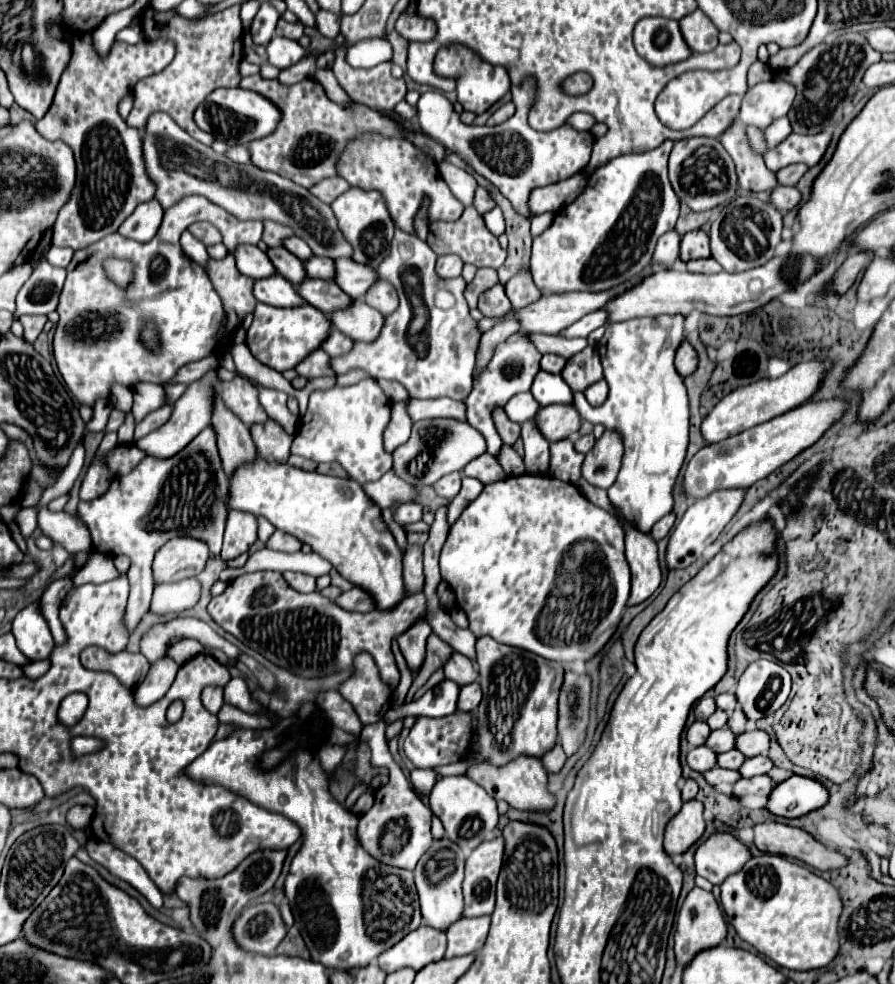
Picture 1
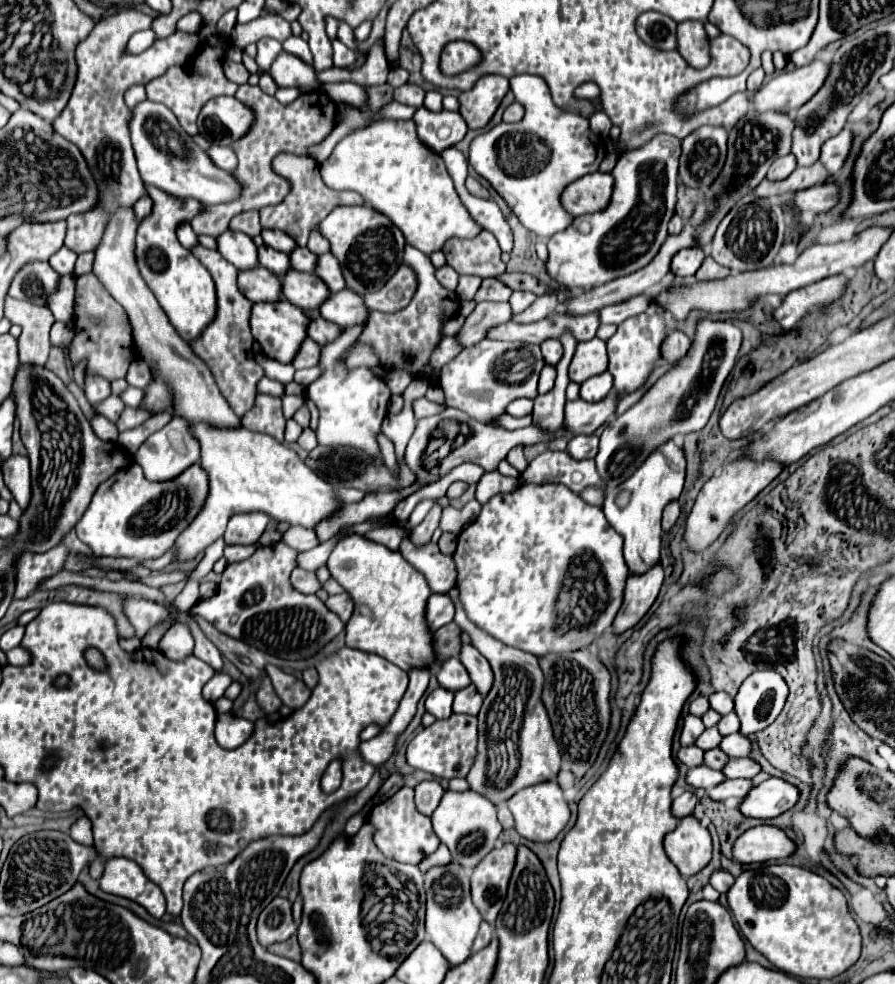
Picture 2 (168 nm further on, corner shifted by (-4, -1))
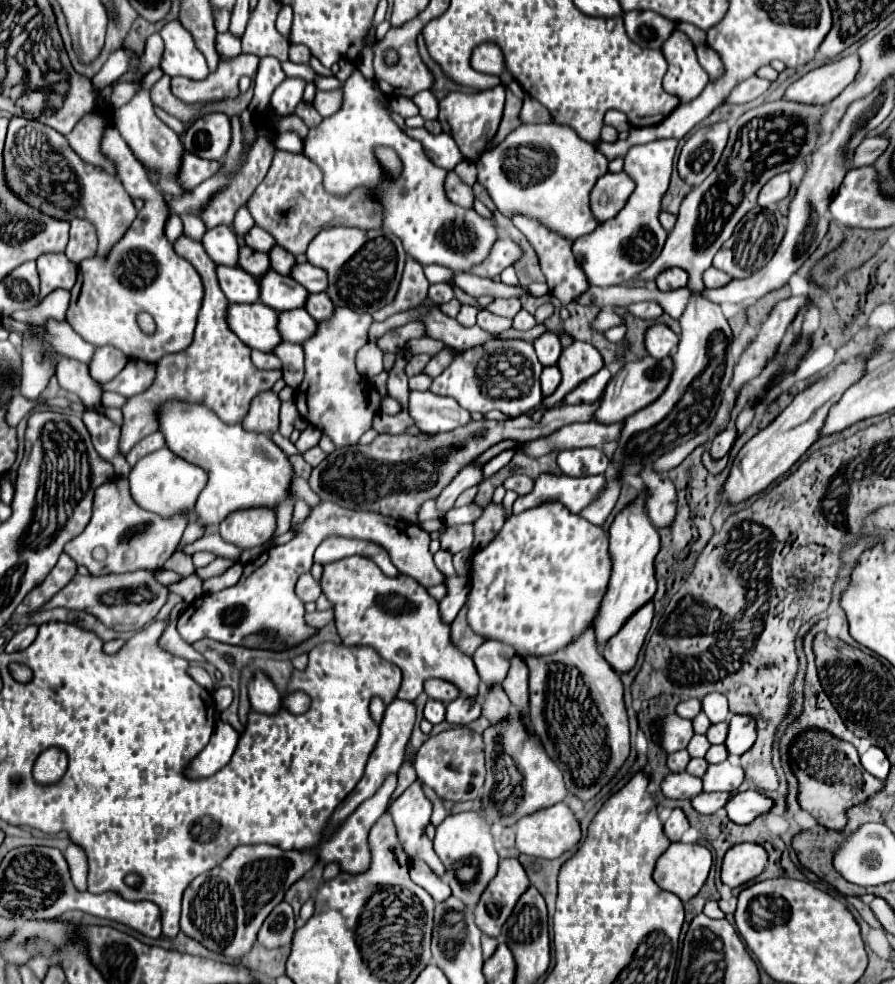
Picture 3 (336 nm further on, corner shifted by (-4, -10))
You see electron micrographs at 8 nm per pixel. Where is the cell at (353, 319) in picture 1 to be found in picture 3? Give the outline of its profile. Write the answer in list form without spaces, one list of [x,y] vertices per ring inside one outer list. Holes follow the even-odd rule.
[[[310,293],[306,299],[304,309],[316,319],[322,321],[326,317],[330,317],[330,313],[334,313],[334,303],[330,301],[330,297],[326,297],[326,293]]]

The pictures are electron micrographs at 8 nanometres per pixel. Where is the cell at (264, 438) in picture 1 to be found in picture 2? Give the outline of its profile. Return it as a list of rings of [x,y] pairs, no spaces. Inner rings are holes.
[[[258,394],[256,406],[250,412],[246,412],[246,416],[242,416],[244,428],[252,432],[268,434],[278,442],[284,442],[284,424],[286,424],[286,418],[282,416],[280,398],[264,396],[264,394]]]

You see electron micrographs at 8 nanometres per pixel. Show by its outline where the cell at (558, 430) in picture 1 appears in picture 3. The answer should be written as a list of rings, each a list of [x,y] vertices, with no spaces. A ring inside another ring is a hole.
[[[668,355],[664,359],[642,357],[638,361],[624,363],[624,367],[610,379],[610,383],[606,387],[606,397],[600,405],[600,409],[596,411],[594,419],[600,421],[600,423],[616,423],[616,421],[628,419],[636,411],[648,407],[650,403],[654,403],[666,391],[666,387],[670,383],[670,377],[672,377],[672,371],[674,371],[672,355]]]

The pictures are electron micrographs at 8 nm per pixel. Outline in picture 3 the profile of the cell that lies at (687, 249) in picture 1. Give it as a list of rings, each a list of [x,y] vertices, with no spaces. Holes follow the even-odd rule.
[[[670,267],[670,269],[664,269],[658,277],[656,277],[656,287],[660,291],[672,291],[672,289],[680,289],[680,287],[686,287],[686,271],[684,269],[676,269],[676,267]]]

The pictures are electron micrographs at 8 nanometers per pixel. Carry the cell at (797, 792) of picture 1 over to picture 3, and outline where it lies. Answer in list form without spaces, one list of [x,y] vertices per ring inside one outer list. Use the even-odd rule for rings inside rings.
[[[748,789],[744,793],[732,795],[724,809],[726,809],[730,821],[746,825],[746,823],[752,823],[760,813],[768,811],[772,805],[774,805],[772,799],[756,793],[754,789]]]

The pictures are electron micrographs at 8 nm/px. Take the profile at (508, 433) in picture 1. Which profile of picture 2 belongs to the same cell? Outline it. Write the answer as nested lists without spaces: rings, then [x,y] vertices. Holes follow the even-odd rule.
[[[514,446],[510,452],[508,452],[508,462],[518,470],[518,472],[522,472],[526,466],[528,466],[528,462],[526,462],[526,458],[524,458],[524,446]]]

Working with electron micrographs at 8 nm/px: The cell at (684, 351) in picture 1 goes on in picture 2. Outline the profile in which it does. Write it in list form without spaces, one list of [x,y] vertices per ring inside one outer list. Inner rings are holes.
[[[676,330],[676,332],[670,332],[670,336],[666,338],[666,344],[662,346],[662,358],[668,360],[670,364],[676,364],[688,354],[688,350],[690,350],[688,336]]]

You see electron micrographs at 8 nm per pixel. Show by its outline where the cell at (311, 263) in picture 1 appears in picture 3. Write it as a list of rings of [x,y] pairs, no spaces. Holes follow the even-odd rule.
[[[274,245],[270,251],[268,251],[268,257],[270,257],[270,267],[276,271],[276,273],[286,273],[290,275],[290,269],[294,265],[294,255],[288,253],[286,249],[282,249],[280,245]]]

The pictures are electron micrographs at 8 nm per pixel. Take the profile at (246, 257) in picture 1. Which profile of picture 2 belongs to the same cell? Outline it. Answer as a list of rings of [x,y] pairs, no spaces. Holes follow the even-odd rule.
[[[226,230],[216,242],[218,242],[218,252],[238,270],[252,270],[260,266],[258,248],[250,236]]]

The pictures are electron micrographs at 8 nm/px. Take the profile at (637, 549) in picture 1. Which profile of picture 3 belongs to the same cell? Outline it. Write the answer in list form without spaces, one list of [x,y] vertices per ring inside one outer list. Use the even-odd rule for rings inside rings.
[[[650,603],[646,605],[646,609],[640,609],[638,613],[634,613],[634,617],[630,617],[630,621],[626,621],[626,625],[622,627],[622,633],[614,635],[604,645],[602,655],[616,673],[628,673],[636,667],[652,617],[654,617],[654,605]]]

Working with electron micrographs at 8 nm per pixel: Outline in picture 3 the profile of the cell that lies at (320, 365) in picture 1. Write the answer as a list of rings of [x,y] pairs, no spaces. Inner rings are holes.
[[[282,341],[280,345],[274,347],[272,351],[280,361],[282,367],[286,367],[286,375],[284,381],[286,385],[290,385],[292,389],[296,389],[304,377],[304,357],[302,357],[302,347],[296,343],[286,343]]]

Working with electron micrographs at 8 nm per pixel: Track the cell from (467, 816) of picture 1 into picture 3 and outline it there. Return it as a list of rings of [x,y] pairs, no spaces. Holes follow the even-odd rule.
[[[476,811],[448,815],[438,827],[436,827],[436,839],[434,839],[434,851],[440,857],[440,861],[446,867],[444,881],[450,885],[452,895],[460,899],[470,911],[480,901],[480,895],[488,887],[488,883],[498,873],[498,853],[494,849],[490,823]]]

